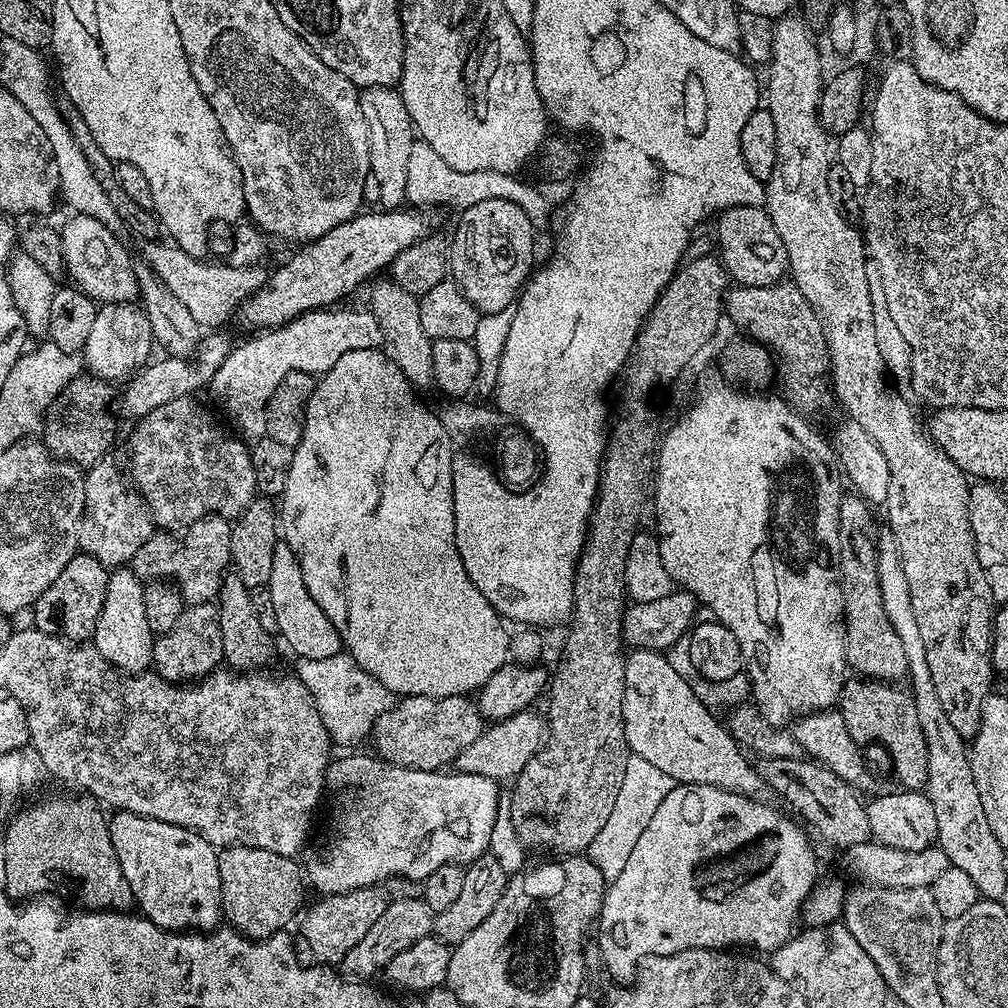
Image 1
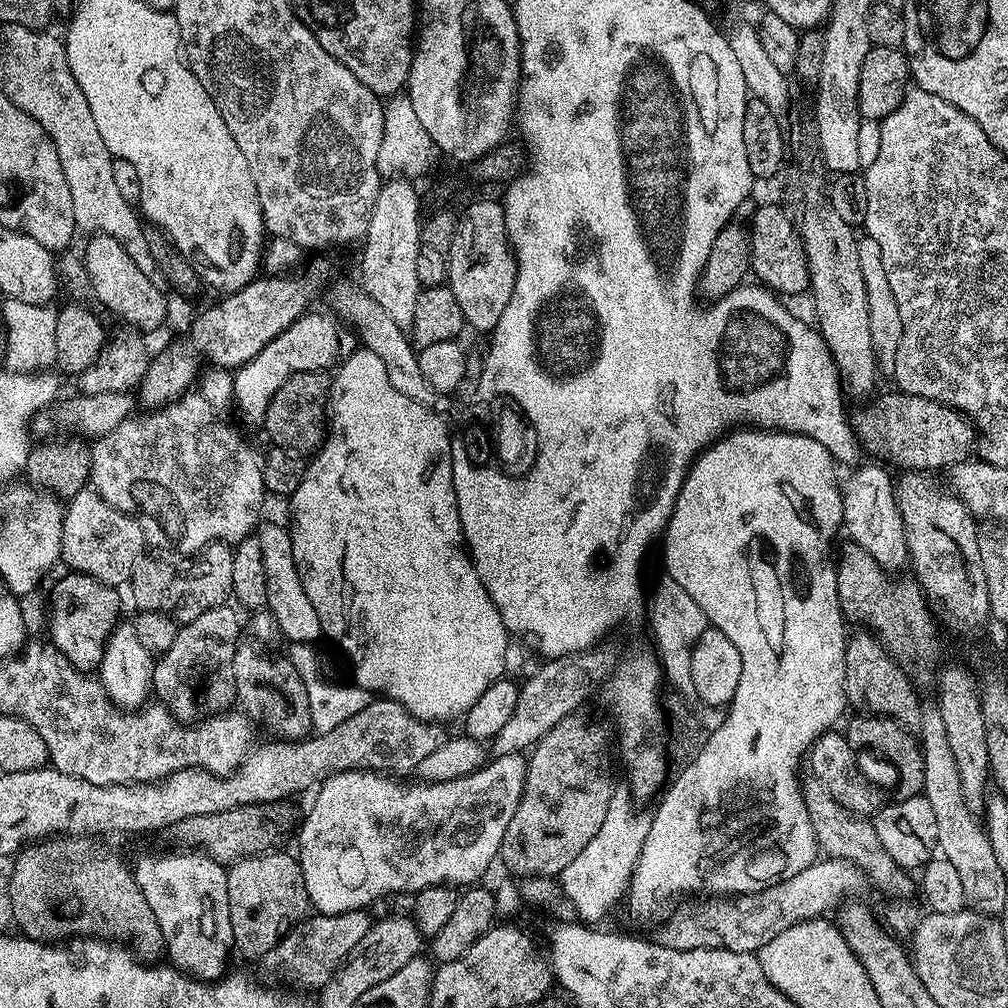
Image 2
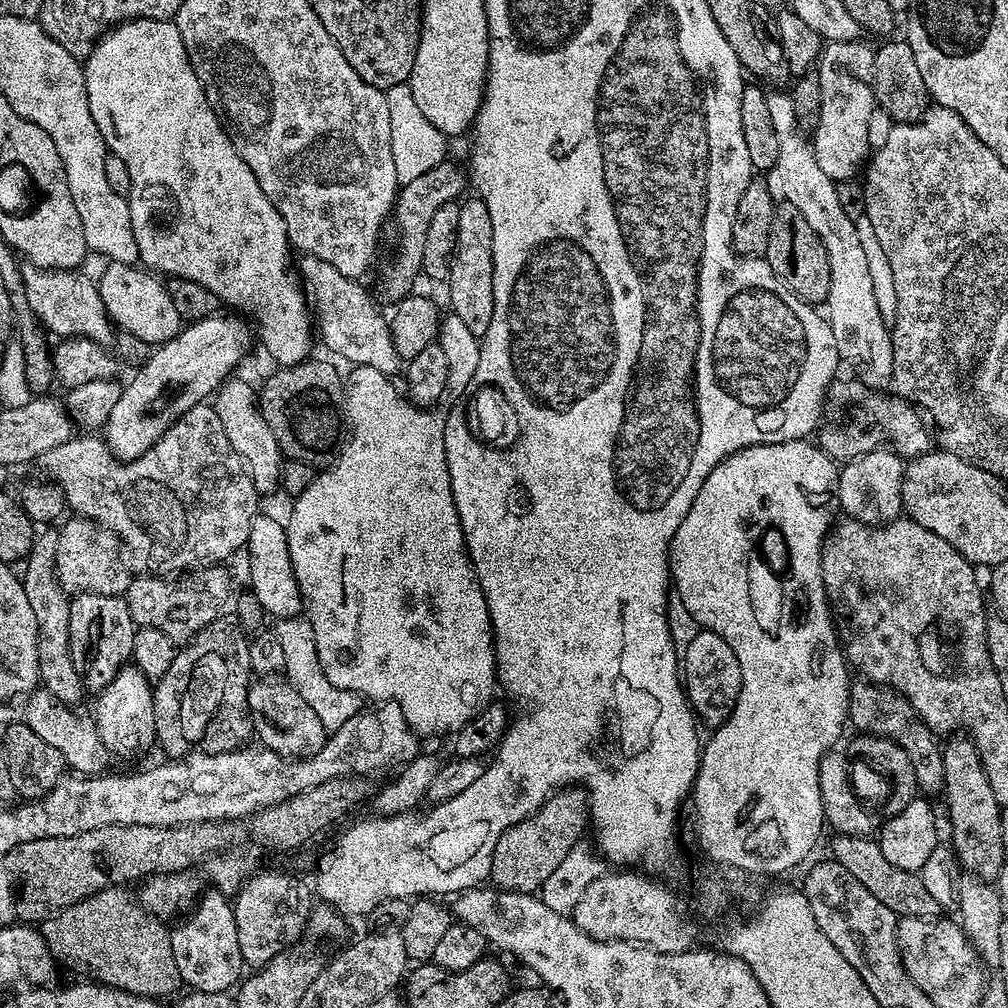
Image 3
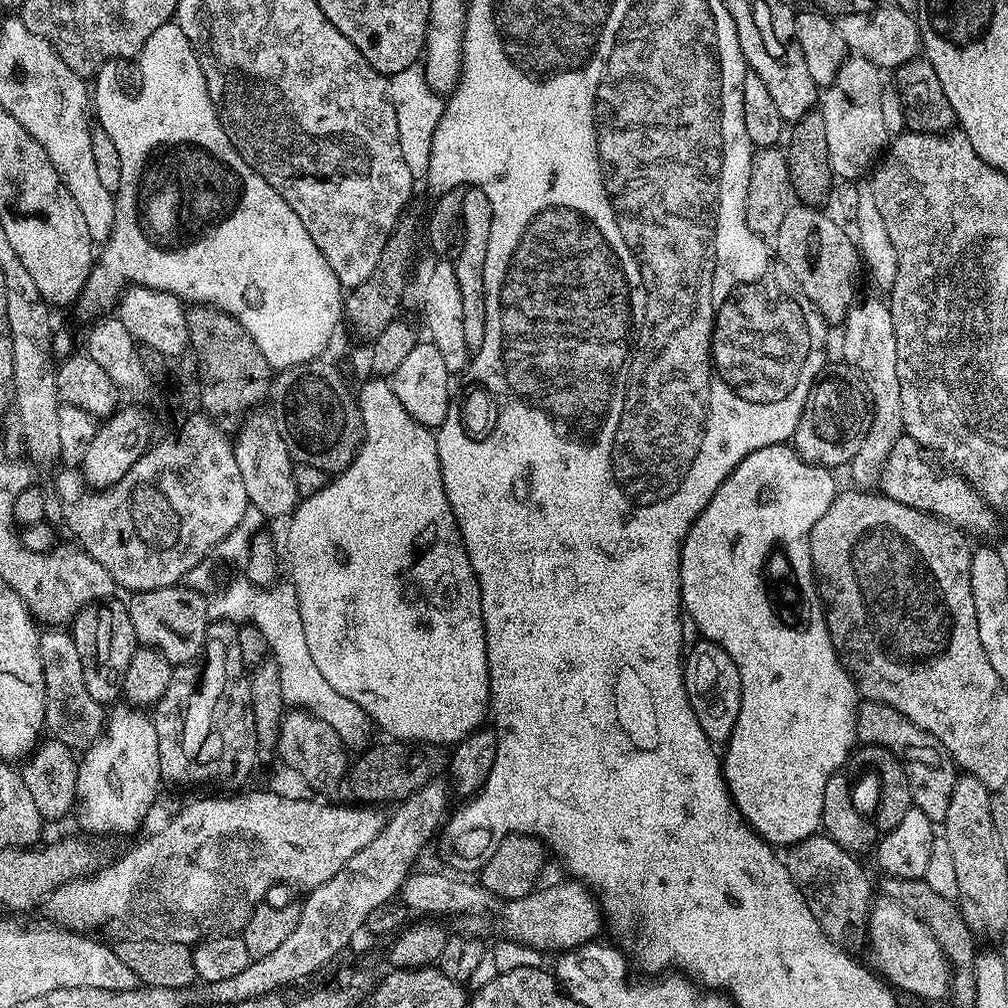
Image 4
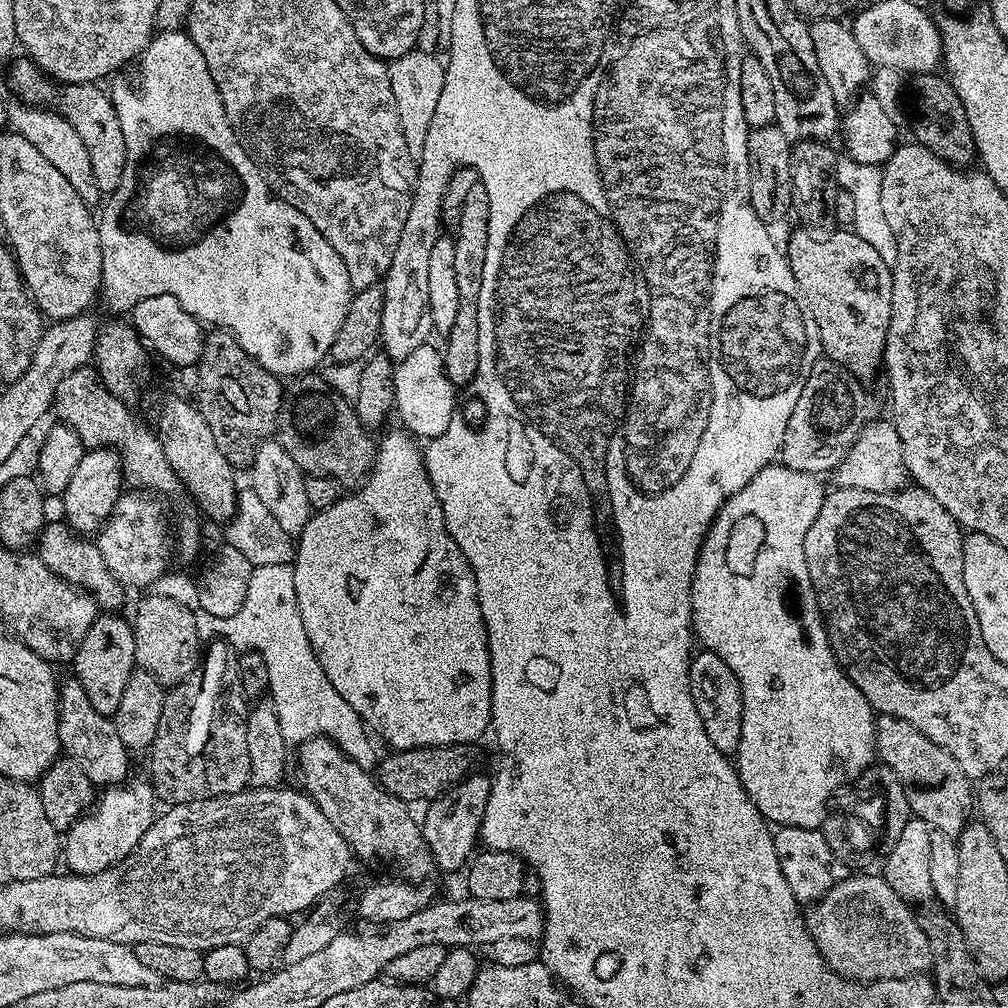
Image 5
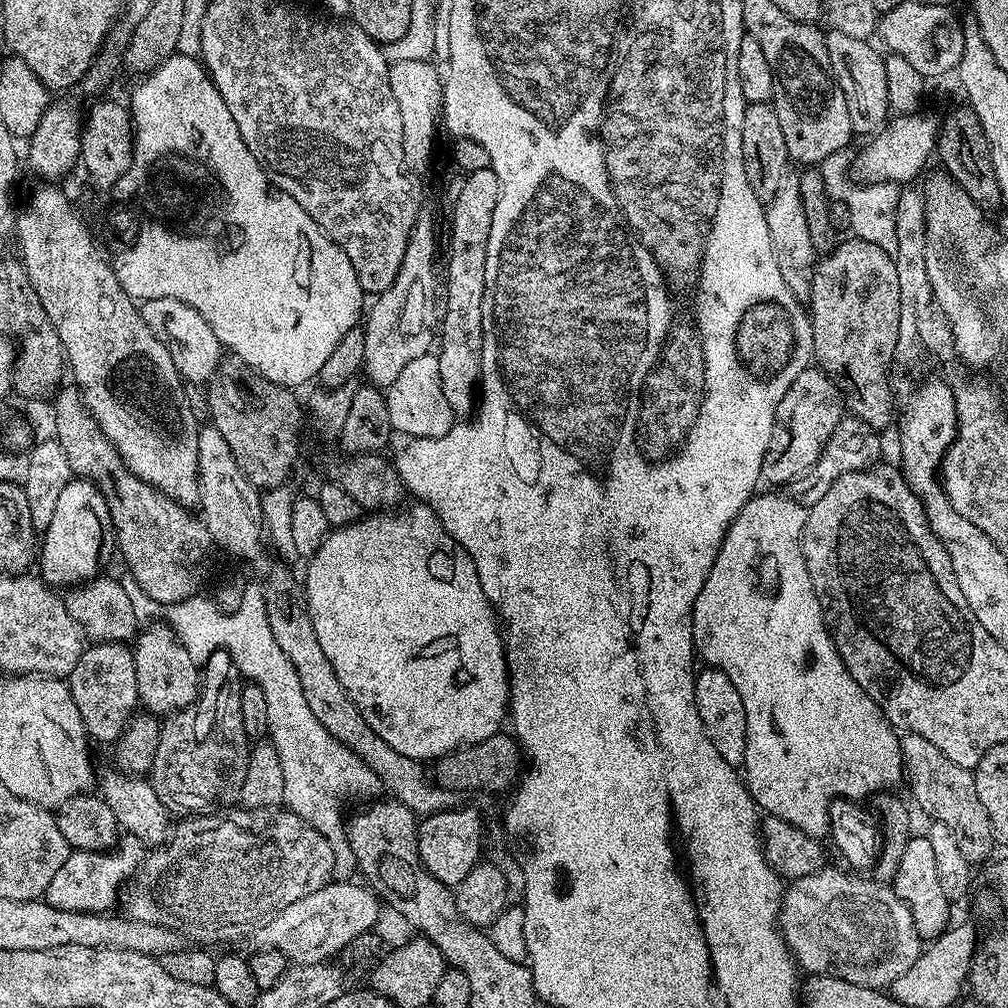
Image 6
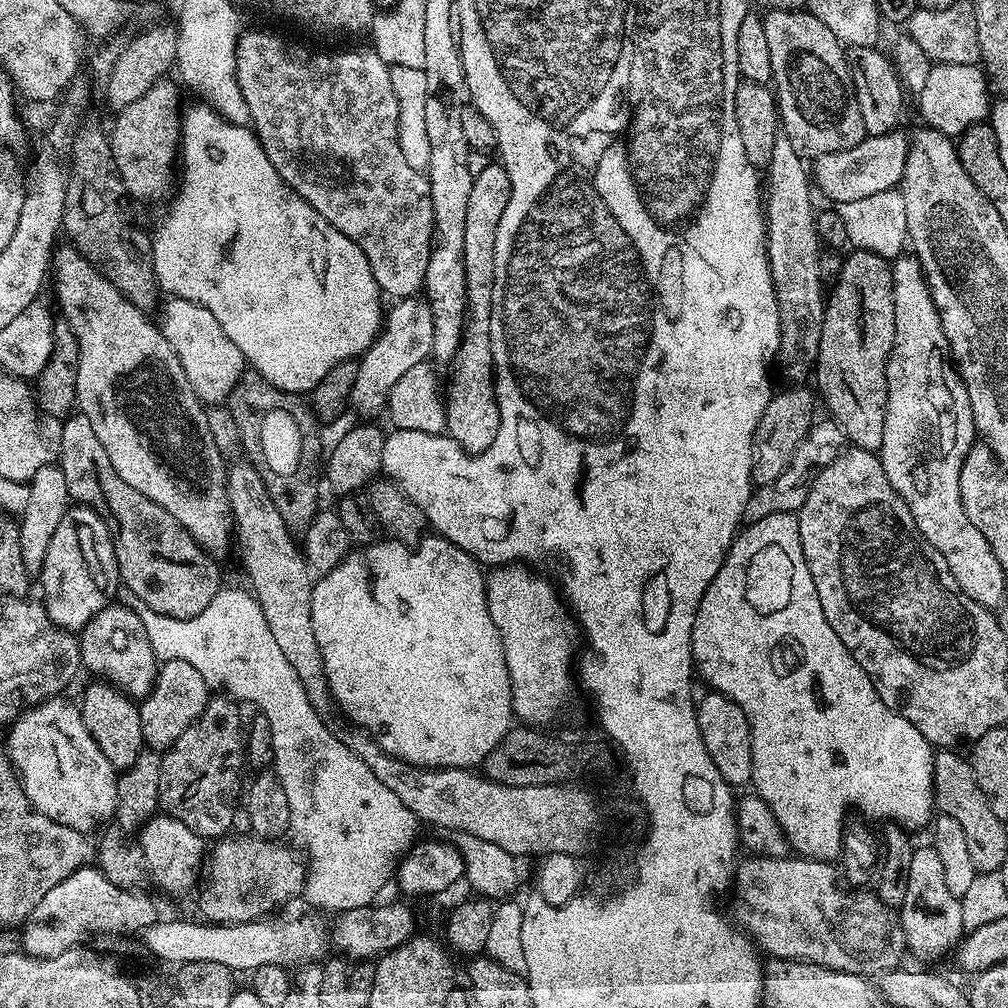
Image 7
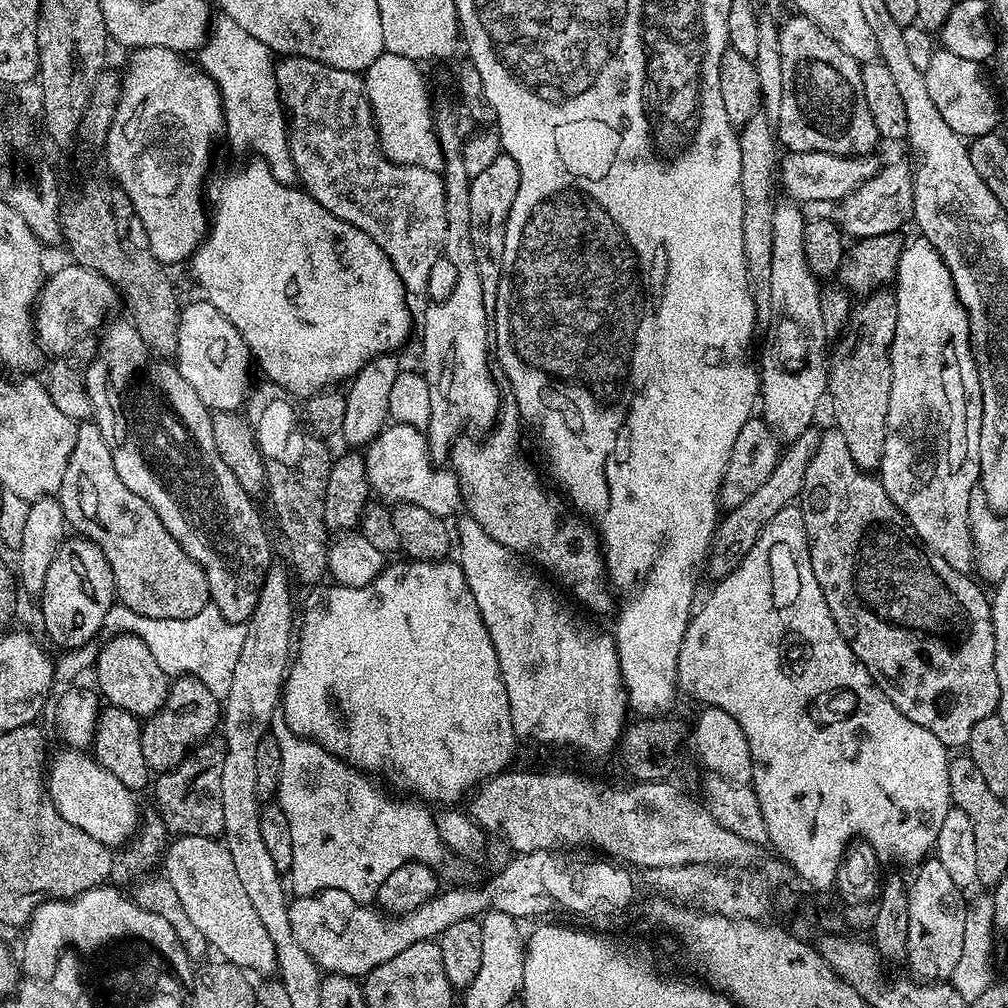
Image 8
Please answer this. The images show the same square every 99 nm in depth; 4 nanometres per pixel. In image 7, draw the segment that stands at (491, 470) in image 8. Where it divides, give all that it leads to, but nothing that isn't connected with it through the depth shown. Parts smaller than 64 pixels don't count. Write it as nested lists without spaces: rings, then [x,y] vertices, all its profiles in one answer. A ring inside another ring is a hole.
[[[469,331],[461,340],[450,361],[452,377],[446,380],[447,435],[466,452],[484,452],[498,434],[500,411],[496,401],[496,386],[492,366],[492,351],[487,331]]]

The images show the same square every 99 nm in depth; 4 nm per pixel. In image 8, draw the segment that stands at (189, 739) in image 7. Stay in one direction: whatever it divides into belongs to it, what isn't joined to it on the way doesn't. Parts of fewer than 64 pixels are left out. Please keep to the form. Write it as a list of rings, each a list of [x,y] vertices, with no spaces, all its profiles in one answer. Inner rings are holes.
[[[201,742],[185,756],[184,761],[168,772],[155,777],[156,804],[162,822],[169,833],[176,836],[219,837],[224,830],[222,822],[222,758],[223,743]]]

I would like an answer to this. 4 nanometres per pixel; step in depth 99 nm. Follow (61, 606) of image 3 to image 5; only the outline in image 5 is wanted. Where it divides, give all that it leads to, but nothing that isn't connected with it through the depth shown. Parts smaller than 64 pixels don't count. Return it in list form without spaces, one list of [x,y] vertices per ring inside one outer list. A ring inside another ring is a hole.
[[[74,676],[61,681],[57,691],[58,736],[63,753],[86,773],[86,778],[101,780],[101,785],[115,786],[129,779],[128,756],[130,749],[118,738],[115,723],[109,717],[98,714],[90,698],[86,698],[86,690],[77,682]]]

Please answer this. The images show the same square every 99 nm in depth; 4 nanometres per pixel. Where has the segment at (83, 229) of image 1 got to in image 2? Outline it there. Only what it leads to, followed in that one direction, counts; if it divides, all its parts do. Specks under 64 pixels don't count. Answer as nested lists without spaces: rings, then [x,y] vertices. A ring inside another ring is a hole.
[[[92,234],[87,237],[88,245],[82,251],[82,259],[86,266],[86,274],[90,274],[90,286],[94,290],[97,301],[105,304],[125,325],[131,326],[141,333],[149,334],[164,324],[168,316],[168,300],[164,297],[164,288],[155,284],[138,265],[130,259],[130,254],[122,250],[122,246],[114,238]]]

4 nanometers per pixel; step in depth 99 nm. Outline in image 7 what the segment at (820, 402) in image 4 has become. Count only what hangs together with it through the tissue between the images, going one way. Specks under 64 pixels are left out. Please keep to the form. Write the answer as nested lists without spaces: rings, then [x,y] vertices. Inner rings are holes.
[[[792,386],[789,387],[792,388],[789,392],[777,391],[773,395],[772,401],[766,406],[756,427],[752,445],[753,485],[759,486],[774,482],[774,478],[778,478],[778,474],[782,474],[782,470],[786,470],[786,466],[790,466],[798,446],[812,429],[814,423],[812,411],[815,410],[816,404],[818,408],[818,400],[811,387],[808,387],[809,389],[804,387],[808,386]]]

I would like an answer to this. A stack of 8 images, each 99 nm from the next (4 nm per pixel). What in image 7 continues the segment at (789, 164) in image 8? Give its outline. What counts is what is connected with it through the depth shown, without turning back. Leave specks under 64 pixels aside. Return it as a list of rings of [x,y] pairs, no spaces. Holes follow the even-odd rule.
[[[893,130],[887,135],[867,135],[856,147],[826,150],[823,155],[815,157],[812,164],[812,180],[815,187],[834,204],[856,202],[873,194],[884,193],[890,188],[896,188],[903,180],[906,154],[908,153],[909,137]]]

